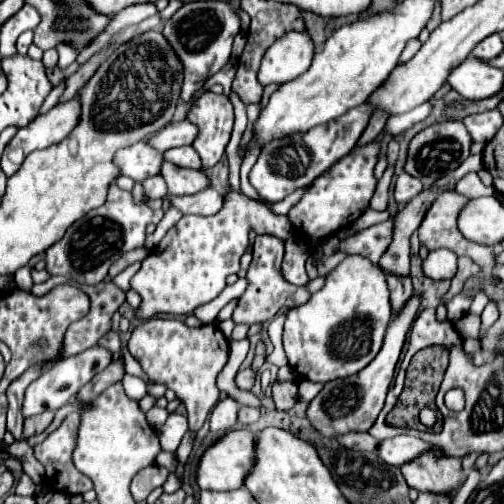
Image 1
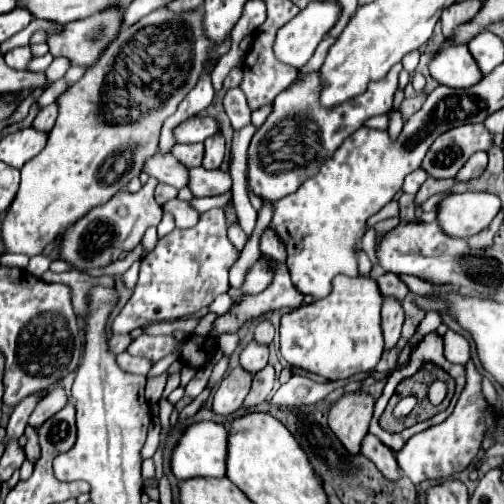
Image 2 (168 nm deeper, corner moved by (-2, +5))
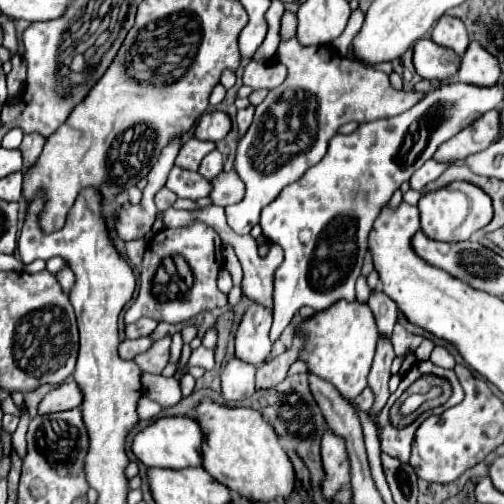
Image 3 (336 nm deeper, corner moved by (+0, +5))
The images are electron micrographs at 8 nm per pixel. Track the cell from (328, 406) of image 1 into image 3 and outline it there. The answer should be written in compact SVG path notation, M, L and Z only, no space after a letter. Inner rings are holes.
M330 429L322 437L322 463L326 471L326 479L322 481L324 497L332 499L338 489L350 483L350 459L344 439Z

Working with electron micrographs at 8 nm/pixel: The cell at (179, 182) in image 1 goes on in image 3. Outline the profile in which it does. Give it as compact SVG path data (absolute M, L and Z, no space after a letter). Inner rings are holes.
M222 171L210 183L212 183L210 199L214 205L220 205L220 207L234 205L244 195L244 183L242 183L242 179L238 179L236 171L228 171L228 173Z

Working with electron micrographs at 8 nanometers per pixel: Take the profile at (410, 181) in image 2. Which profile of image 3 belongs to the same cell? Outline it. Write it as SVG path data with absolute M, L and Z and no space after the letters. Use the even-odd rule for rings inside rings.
M434 159L426 161L426 165L422 165L412 177L410 177L410 189L416 189L416 191L422 191L422 187L434 179L438 179L442 175L442 171L446 169L444 163L438 163Z

